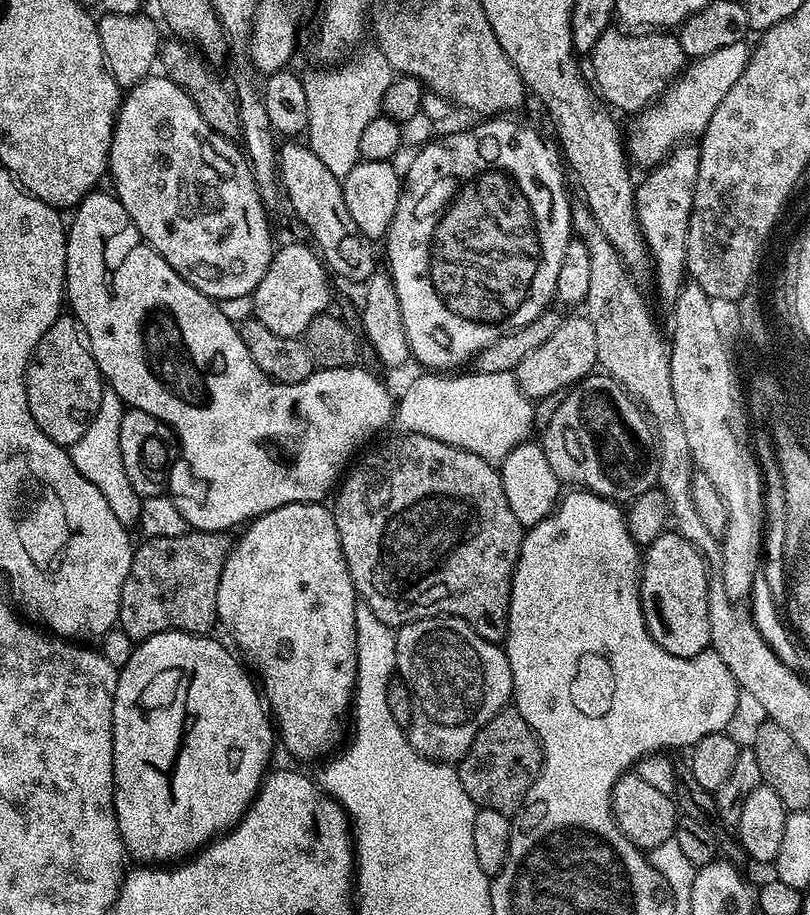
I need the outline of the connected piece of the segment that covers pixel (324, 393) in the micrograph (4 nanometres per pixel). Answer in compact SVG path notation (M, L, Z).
M93 190L76 205L67 225L68 245L66 246L66 274L64 275L64 291L66 293L66 304L77 324L80 325L83 335L86 337L88 349L92 352L94 362L98 366L100 375L104 377L107 387L118 394L118 398L124 400L128 408L146 410L146 414L154 414L165 426L170 426L176 431L180 439L180 448L184 451L184 460L192 467L192 472L200 480L208 483L208 500L181 500L175 501L182 518L185 519L187 527L197 532L222 532L227 533L228 528L235 524L247 525L256 517L266 514L275 508L281 508L287 504L315 504L323 501L324 495L341 483L346 469L353 463L357 455L356 447L363 442L367 436L380 432L388 423L394 420L394 396L388 393L388 388L372 372L367 372L361 366L347 368L320 368L313 371L302 382L297 384L279 384L272 380L261 370L250 358L250 350L246 350L246 342L242 342L240 329L237 325L222 314L219 303L212 297L202 294L186 278L179 276L156 251L140 236L140 231L132 227L132 219L126 214L122 202L115 195L108 196L101 190Z

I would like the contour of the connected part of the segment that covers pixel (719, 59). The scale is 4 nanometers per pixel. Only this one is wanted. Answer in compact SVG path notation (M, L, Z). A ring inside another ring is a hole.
M747 39L739 40L734 42L734 46L724 46L722 50L714 50L714 54L693 59L665 88L659 100L635 113L633 120L636 121L628 134L626 132L627 155L635 163L637 160L644 170L651 170L662 163L674 148L703 136L714 110L718 110L718 102L730 94L730 86L734 86L746 70L752 57L752 48L748 43Z

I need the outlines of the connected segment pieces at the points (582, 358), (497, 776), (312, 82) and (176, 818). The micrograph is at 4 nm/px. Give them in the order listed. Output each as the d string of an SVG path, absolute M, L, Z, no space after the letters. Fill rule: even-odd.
M569 315L562 322L562 326L558 326L558 330L554 330L554 334L550 334L550 338L542 342L542 346L538 346L538 350L530 350L530 354L526 354L522 362L518 362L514 375L521 392L535 402L555 392L563 393L572 385L580 383L597 367L597 354L598 338L587 315Z
M502 710L478 730L474 742L470 742L470 750L458 762L458 771L462 778L462 786L466 794L476 803L477 809L489 808L505 814L512 814L523 804L530 786L534 786L540 777L540 767L544 764L544 749L531 726L524 721L522 714L515 710Z
M375 46L369 48L365 56L356 56L337 68L328 66L325 72L316 72L306 80L306 143L314 154L318 154L322 166L341 178L360 163L358 145L362 142L362 134L374 118L382 115L384 94L394 79L390 62L386 62L380 49Z
M159 632L154 634L150 638L139 641L133 647L130 654L130 662L126 662L126 666L122 666L118 669L118 675L116 678L116 689L114 690L114 710L112 711L112 749L114 750L114 810L116 811L116 821L118 822L118 830L120 831L120 837L124 843L124 851L129 857L132 856L144 866L152 866L157 862L180 862L185 858L191 857L194 853L198 852L205 844L210 840L215 840L217 836L225 833L228 829L234 827L234 825L240 821L244 816L244 811L247 810L251 804L253 798L255 798L257 792L260 791L260 786L264 782L264 777L269 771L268 763L272 760L272 740L274 744L274 724L270 719L269 709L266 707L265 701L262 699L261 693L258 691L258 684L248 677L248 672L219 644L216 640L211 640L213 637L208 634L193 634L191 632Z

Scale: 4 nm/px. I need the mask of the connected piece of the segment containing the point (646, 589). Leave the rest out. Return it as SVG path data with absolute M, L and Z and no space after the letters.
M666 530L643 549L638 571L644 621L652 640L678 658L709 651L712 642L708 605L710 565L701 552L674 530Z

